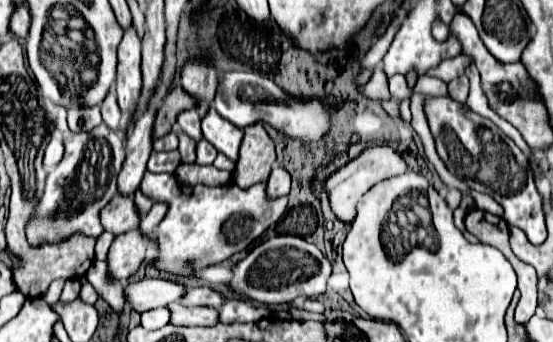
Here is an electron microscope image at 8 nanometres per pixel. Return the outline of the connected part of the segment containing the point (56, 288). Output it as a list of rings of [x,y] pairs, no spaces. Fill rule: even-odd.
[[[56,279],[56,281],[52,281],[52,285],[50,285],[50,289],[48,289],[48,293],[44,295],[44,299],[48,301],[48,303],[56,303],[58,301],[58,297],[60,297],[60,293],[62,293],[62,287],[64,287],[64,283],[66,283],[66,279]]]

